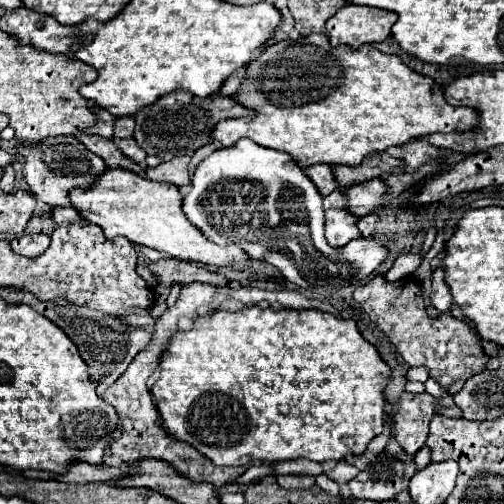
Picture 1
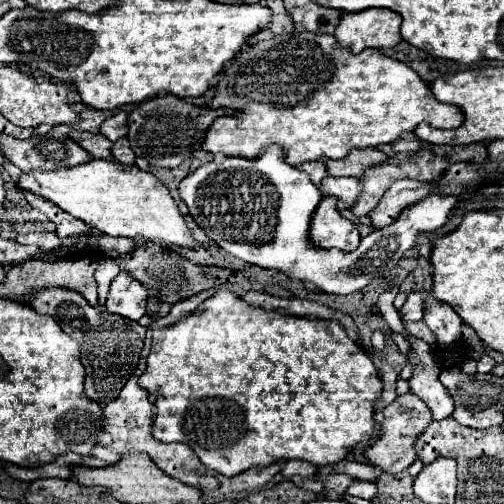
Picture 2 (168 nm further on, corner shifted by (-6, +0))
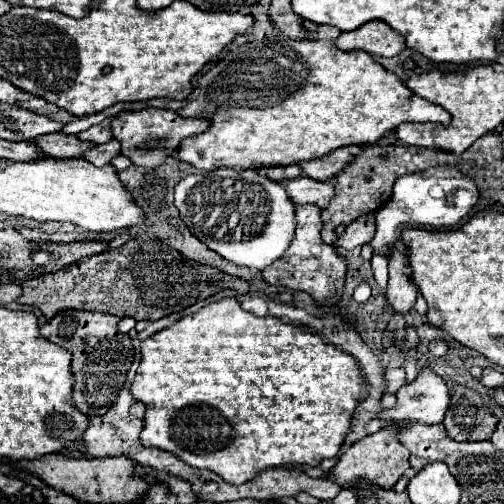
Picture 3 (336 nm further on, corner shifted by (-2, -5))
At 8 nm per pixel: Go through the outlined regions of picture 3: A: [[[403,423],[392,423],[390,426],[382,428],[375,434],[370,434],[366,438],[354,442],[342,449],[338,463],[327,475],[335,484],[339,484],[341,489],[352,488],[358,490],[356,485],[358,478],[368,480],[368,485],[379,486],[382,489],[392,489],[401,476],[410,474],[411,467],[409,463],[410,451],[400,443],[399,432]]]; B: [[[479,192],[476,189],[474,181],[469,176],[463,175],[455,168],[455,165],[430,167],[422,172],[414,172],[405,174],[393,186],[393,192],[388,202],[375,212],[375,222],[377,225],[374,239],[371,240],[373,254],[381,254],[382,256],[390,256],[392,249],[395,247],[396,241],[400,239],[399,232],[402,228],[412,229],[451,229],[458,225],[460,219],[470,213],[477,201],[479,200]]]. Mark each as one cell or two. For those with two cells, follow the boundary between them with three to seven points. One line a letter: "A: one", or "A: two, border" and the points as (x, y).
A: one
B: one

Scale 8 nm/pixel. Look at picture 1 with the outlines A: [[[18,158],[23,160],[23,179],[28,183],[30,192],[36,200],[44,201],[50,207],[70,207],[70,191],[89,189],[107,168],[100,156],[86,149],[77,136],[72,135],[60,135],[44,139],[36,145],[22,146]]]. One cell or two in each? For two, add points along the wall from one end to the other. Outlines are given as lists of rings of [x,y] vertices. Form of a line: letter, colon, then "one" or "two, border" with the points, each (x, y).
A: one

